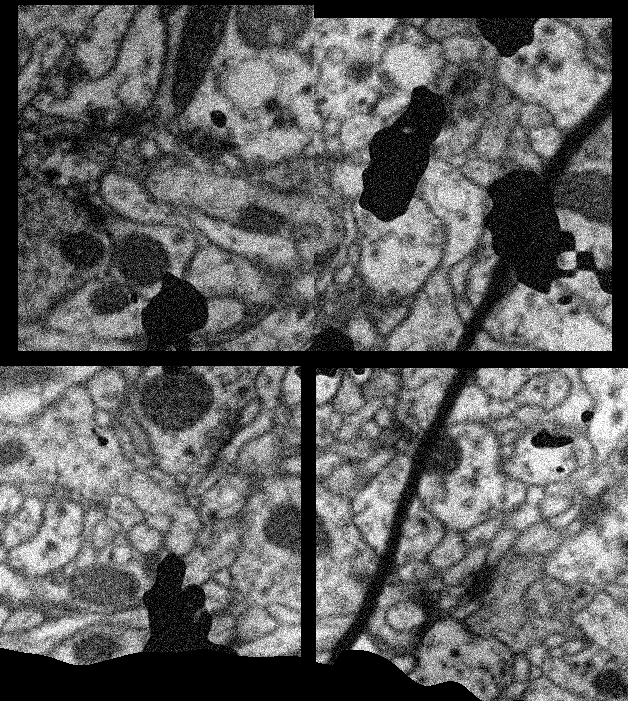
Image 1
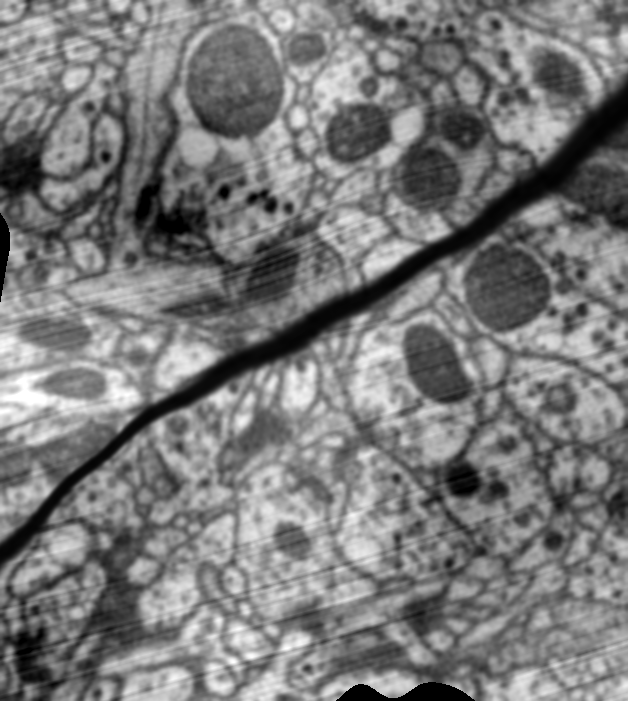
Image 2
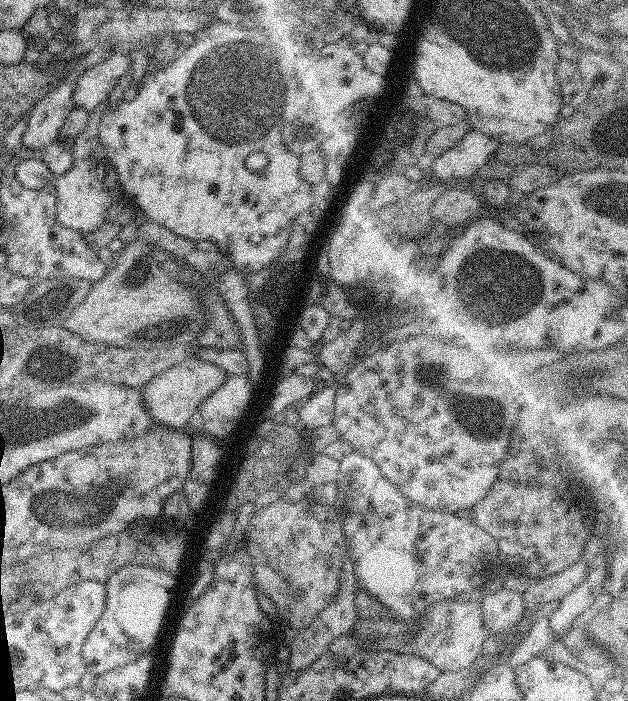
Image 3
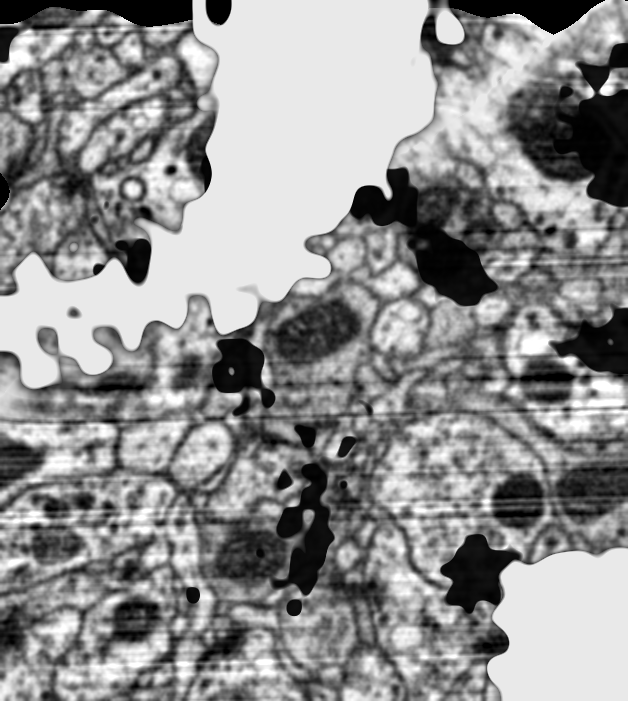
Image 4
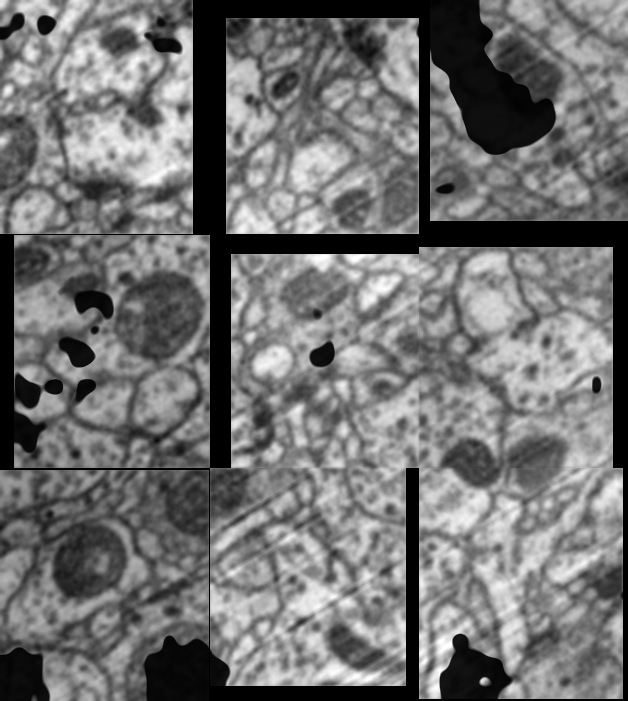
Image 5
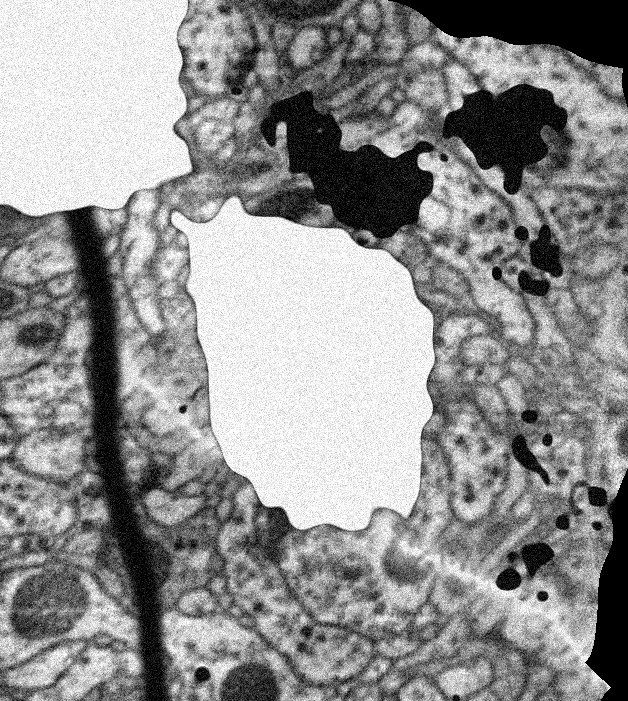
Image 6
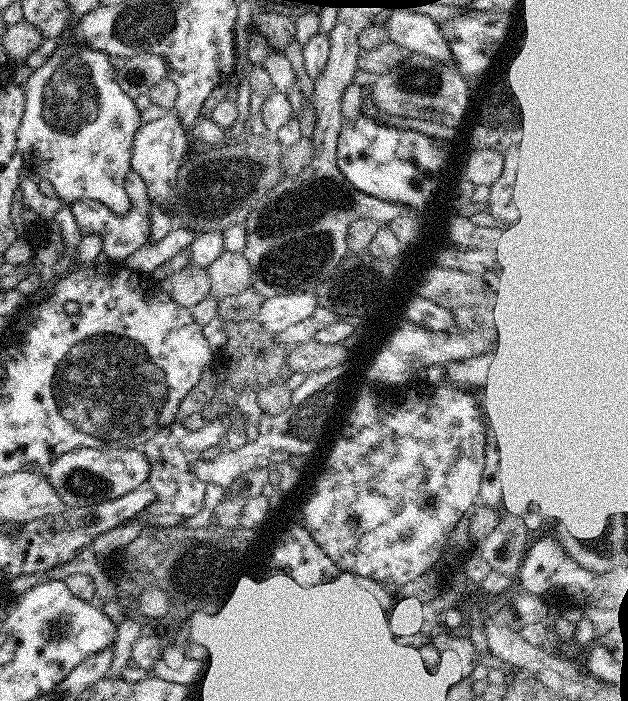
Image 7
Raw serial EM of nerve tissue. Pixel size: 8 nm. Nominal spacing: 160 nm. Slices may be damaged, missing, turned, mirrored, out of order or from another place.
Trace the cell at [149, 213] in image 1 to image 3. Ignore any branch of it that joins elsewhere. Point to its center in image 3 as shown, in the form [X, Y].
[24, 223]

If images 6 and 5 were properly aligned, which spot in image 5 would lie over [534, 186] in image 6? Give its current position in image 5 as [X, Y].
[589, 76]

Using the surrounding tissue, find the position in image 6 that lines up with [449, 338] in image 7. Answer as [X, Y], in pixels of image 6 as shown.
[463, 393]

